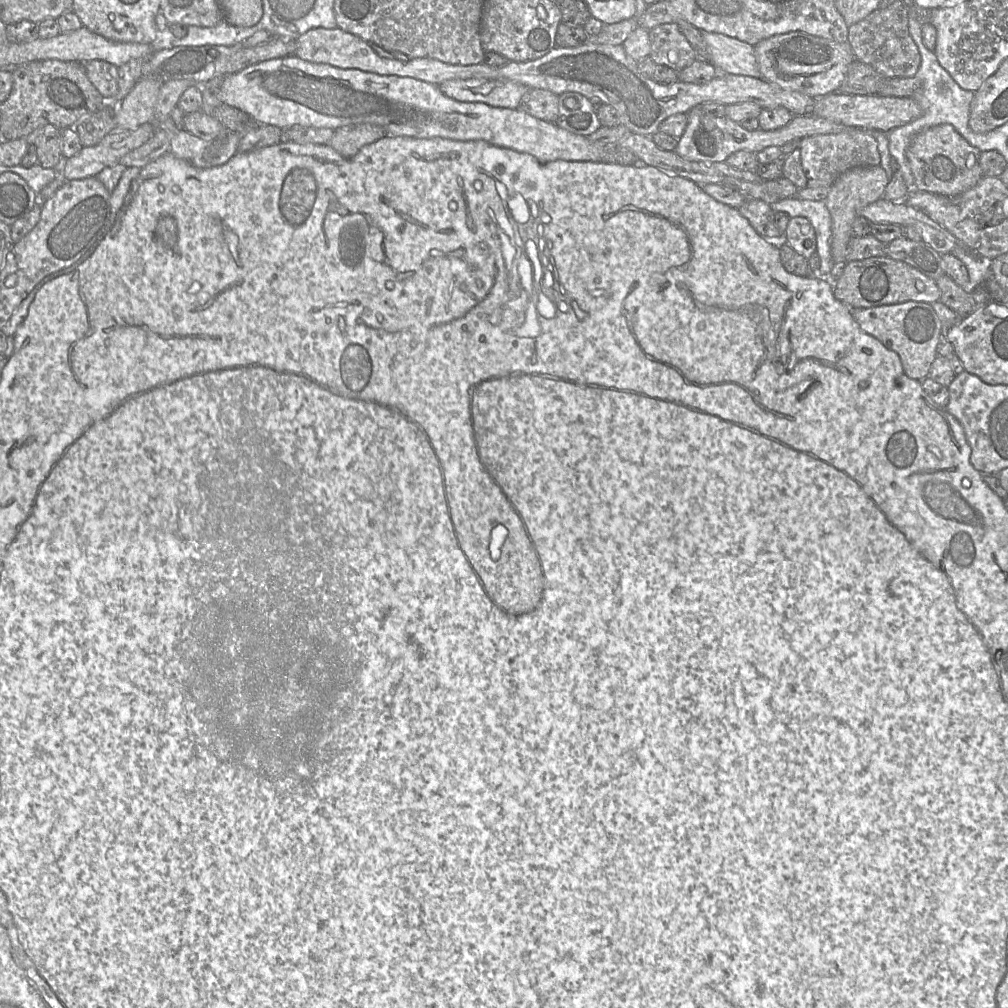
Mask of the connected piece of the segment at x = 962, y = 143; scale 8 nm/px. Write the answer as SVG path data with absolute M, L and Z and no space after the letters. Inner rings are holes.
M951 124L932 126L919 132L912 138L906 151L914 176L914 189L949 197L964 193L983 177L981 153Z

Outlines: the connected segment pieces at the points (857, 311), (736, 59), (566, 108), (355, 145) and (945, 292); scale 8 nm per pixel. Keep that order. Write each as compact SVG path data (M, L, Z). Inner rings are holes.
M906 301L870 308L850 308L862 331L879 340L900 357L904 373L911 379L921 380L929 375L937 356L937 345L943 326L932 305L926 302Z
M703 32L704 57L719 73L762 78L756 61L754 46L736 38Z
M577 92L559 95L556 124L571 133L586 137L602 126L597 116L596 105Z
M373 124L348 125L334 130L328 145L345 158L355 156L359 150L386 136L385 130Z
M944 274L935 280L940 290L940 302L957 312L961 317L973 313L978 307L970 288L957 285L948 275Z

